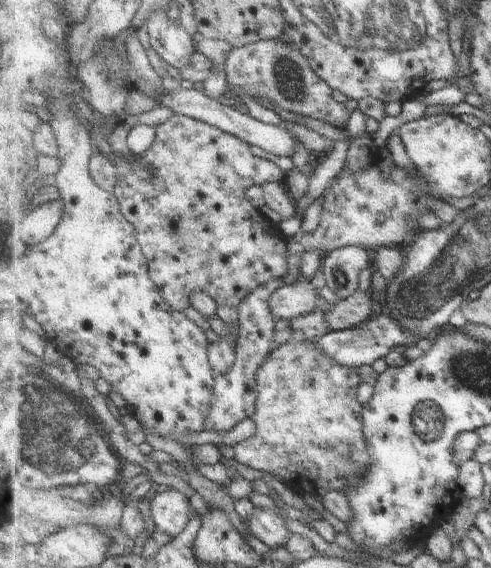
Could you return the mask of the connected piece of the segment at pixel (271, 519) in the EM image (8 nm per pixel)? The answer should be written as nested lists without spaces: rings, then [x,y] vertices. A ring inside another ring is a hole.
[[[255,508],[248,522],[250,531],[270,548],[285,546],[292,534],[284,520],[271,509]]]

